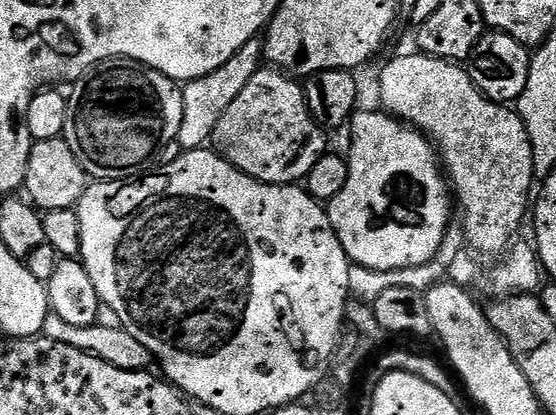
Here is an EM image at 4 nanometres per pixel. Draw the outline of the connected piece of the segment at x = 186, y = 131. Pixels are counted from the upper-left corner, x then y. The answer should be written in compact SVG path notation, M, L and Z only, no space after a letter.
M260 39L248 40L219 70L211 70L211 74L203 74L203 78L195 78L188 81L181 88L183 94L183 126L179 126L179 134L176 143L182 144L186 150L190 148L203 148L212 141L215 126L219 126L219 118L223 118L223 110L239 98L243 86L255 78L255 74L263 66L265 60L265 49Z

